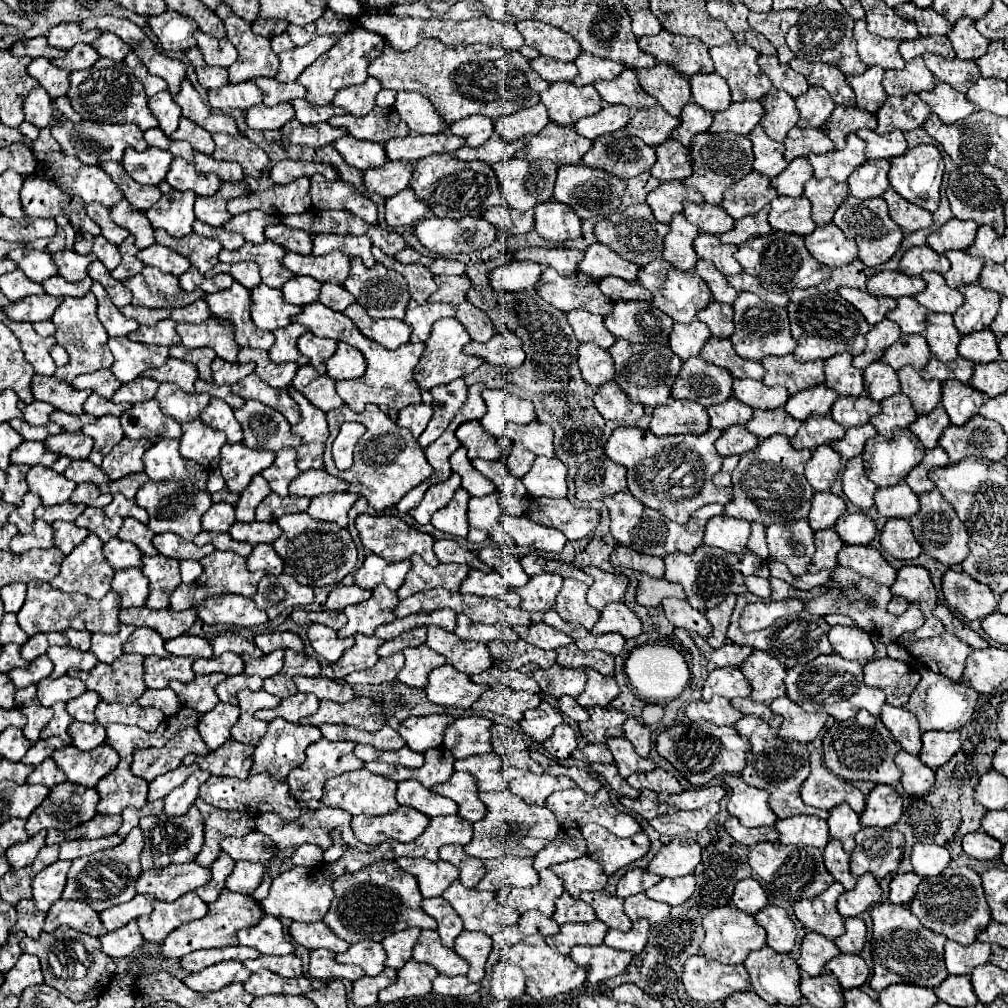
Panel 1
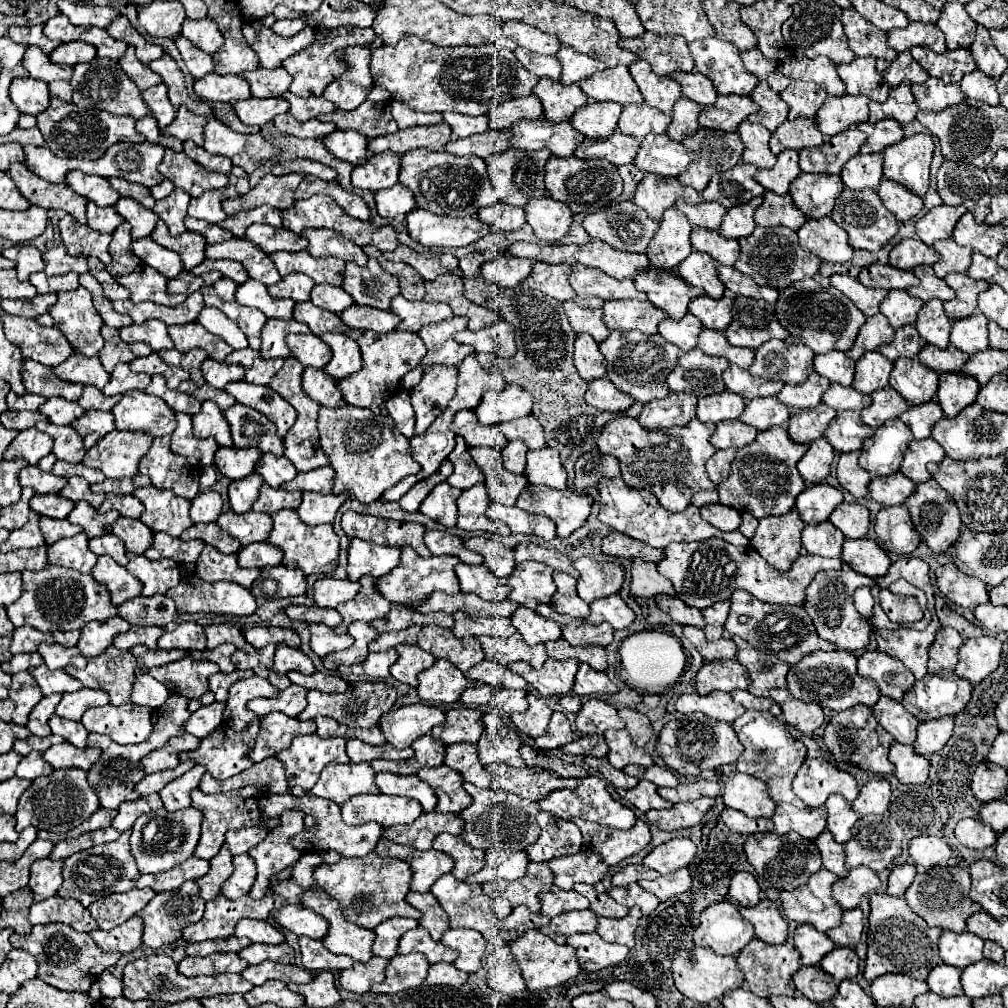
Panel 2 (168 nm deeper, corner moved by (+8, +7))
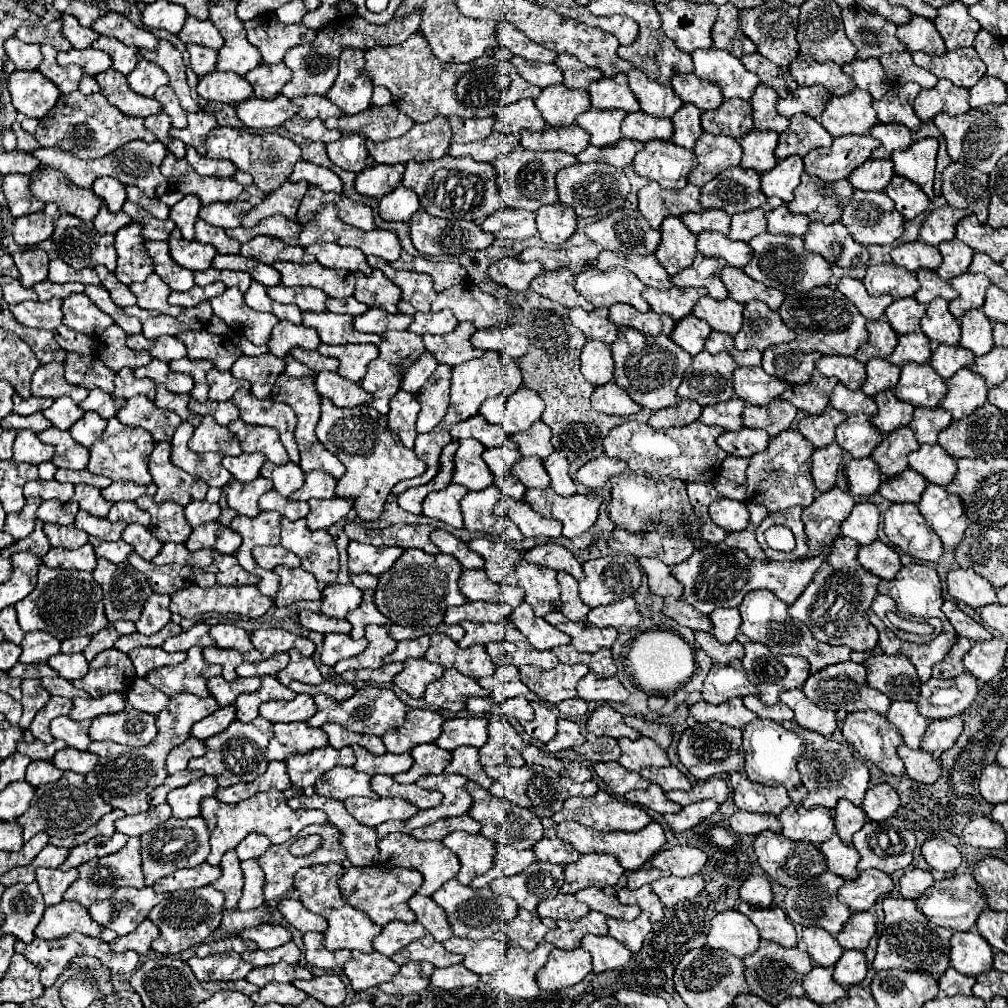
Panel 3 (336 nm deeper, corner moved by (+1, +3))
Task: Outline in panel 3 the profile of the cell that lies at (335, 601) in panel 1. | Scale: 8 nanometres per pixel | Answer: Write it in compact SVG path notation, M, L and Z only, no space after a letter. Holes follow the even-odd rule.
M352 583L348 585L328 585L322 591L322 613L328 617L346 617L350 611L354 611L362 601L362 591L354 587Z

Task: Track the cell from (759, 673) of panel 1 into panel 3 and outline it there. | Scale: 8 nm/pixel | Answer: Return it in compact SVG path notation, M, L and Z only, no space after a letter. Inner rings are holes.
M762 643L744 645L746 655L742 659L744 669L748 671L750 683L760 689L760 699L766 705L778 703L782 691L802 687L810 675L810 665L802 657L774 655Z

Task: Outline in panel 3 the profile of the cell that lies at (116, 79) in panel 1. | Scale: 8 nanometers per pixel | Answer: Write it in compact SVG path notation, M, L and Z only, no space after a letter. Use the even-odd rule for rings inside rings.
M114 69L102 71L100 75L96 75L96 81L104 97L128 117L150 117L162 111L162 105L156 99L148 99L132 91L126 83L126 77Z

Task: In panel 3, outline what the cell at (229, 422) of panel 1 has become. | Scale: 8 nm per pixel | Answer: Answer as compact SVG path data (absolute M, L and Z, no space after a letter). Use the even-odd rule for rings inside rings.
M206 415L202 419L202 423L196 427L188 447L194 453L214 451L214 453L220 453L220 455L230 455L230 457L236 457L236 455L242 453L236 435L230 433L228 427L218 425L210 415Z

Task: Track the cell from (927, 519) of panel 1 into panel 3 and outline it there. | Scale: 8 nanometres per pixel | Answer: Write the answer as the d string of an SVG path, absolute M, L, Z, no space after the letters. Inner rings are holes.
M928 485L918 509L946 547L956 547L964 539L968 517L958 495L948 493L940 485Z

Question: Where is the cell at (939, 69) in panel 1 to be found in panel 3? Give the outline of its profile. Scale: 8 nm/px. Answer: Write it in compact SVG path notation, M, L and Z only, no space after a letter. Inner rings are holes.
M964 47L956 51L946 51L944 55L912 53L912 59L918 67L928 69L938 79L950 79L958 87L972 87L984 73L986 65L978 57L974 47Z

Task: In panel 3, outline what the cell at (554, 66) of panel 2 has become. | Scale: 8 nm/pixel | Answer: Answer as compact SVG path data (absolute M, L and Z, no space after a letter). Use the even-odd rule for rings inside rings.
M512 57L510 61L516 69L518 69L518 75L522 75L522 79L526 79L528 83L532 85L538 85L538 87L548 87L548 85L554 85L554 83L562 83L562 71L552 63L552 65L546 65L546 63L530 63L522 57Z

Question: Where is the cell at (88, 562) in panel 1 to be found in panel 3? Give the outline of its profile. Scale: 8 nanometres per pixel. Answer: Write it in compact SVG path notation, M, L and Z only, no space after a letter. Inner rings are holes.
M90 543L78 547L78 549L50 549L44 557L42 563L52 569L82 569L82 571L94 571L96 567L96 553Z

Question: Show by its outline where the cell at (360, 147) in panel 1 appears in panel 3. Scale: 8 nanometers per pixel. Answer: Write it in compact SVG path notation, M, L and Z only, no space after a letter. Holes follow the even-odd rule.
M342 133L342 139L338 139L336 143L328 143L326 149L330 161L340 169L360 173L368 167L366 139L358 133Z

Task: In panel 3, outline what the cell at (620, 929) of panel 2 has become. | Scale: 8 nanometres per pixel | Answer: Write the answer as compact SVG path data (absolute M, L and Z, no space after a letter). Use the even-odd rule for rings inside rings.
M646 911L640 913L638 919L634 921L618 921L618 919L608 919L608 933L620 941L622 945L626 945L632 953L638 953L642 947L644 937L650 933L650 915L646 915Z

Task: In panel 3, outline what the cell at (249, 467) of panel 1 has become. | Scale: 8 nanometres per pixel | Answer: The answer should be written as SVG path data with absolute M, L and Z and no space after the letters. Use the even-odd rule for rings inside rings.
M242 453L238 457L224 457L222 463L224 467L232 473L234 479L246 483L246 481L254 481L260 475L260 467L266 461L266 457L262 453Z

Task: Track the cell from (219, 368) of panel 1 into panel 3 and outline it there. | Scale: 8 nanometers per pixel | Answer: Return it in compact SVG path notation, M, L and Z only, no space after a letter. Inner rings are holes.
M210 369L208 371L208 383L210 383L210 393L208 399L212 401L228 401L238 389L250 389L250 383L246 379L234 379L230 371L218 371Z

